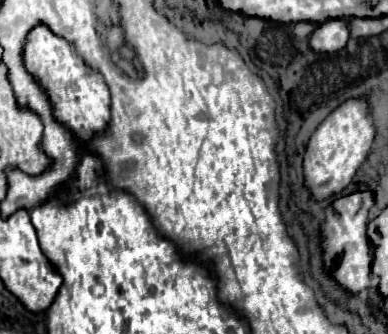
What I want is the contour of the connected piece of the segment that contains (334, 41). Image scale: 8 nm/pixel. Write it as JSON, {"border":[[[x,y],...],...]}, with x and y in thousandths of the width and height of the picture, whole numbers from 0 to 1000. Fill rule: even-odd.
{"border":[[[879,54],[843,60],[812,84],[796,132],[812,156],[869,156],[869,150],[889,144],[889,132],[899,120],[899,90],[905,90],[905,78],[894,60],[879,60]]]}

